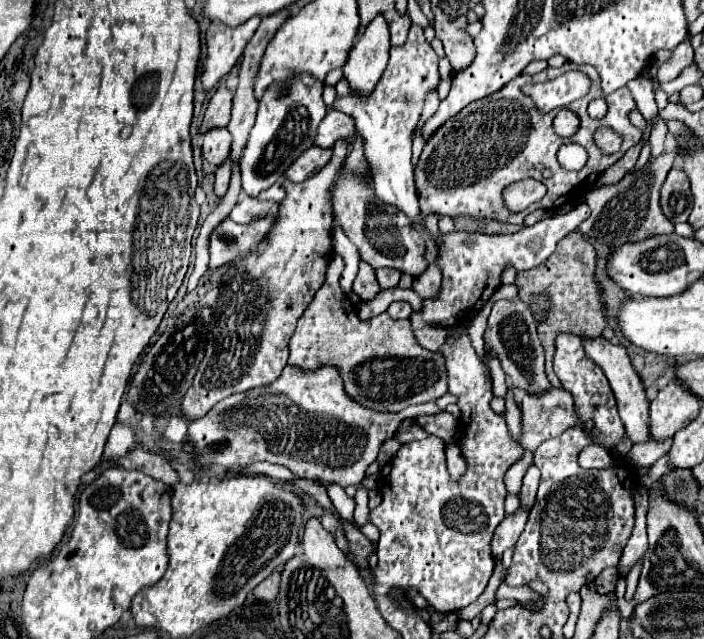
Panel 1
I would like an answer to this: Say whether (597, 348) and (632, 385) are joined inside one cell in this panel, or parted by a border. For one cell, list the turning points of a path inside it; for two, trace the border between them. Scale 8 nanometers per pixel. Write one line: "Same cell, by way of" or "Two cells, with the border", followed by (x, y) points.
Same cell, by way of (599, 357), (634, 380)

